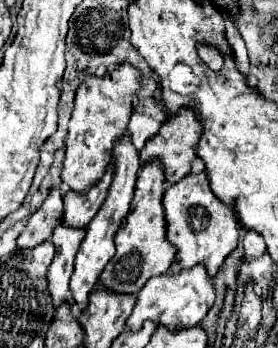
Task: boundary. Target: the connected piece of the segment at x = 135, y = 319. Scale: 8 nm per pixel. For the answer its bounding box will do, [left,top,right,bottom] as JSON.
[126,266,216,332]

